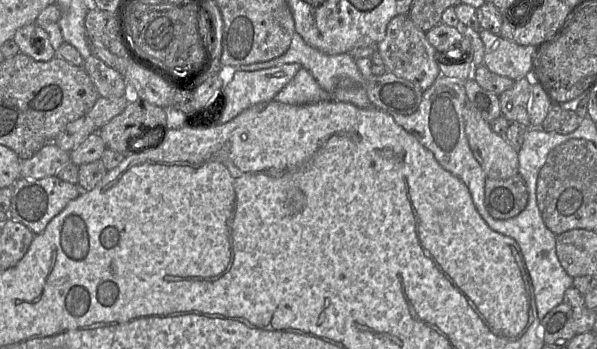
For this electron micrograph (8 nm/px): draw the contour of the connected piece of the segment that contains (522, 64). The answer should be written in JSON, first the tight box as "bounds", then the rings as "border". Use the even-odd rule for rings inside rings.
{"bounds":[479,29,539,86],"border":[[[485,29],[479,36],[486,51],[484,64],[491,72],[512,80],[527,77],[531,86],[539,82],[532,73],[536,46],[522,46]]]}

